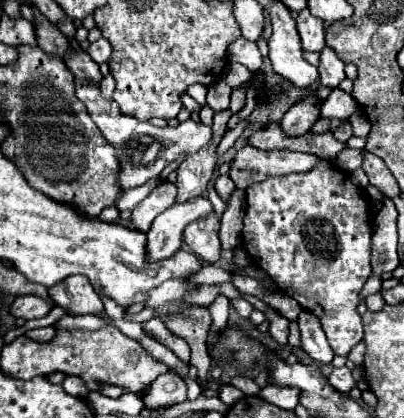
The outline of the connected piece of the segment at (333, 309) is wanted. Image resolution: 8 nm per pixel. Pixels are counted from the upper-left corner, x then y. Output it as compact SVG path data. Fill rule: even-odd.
M319 159L317 165L307 171L307 173L291 173L291 175L281 175L281 177L267 177L265 181L261 183L253 183L247 187L247 211L245 211L245 219L243 219L243 233L241 233L241 245L243 249L247 251L247 255L253 259L253 263L257 267L261 267L263 271L267 271L279 285L279 289L283 293L287 293L289 297L293 297L303 309L309 309L311 313L317 315L317 319L321 321L323 325L323 331L327 335L327 341L331 345L331 349L337 353L337 355L347 355L351 351L353 345L357 345L361 339L363 339L363 325L361 325L361 317L357 313L357 293L361 291L361 287L365 285L365 281L369 279L371 275L371 267L369 267L369 257L371 257L371 231L373 231L373 225L371 225L371 215L369 215L369 199L365 197L365 191L351 183L349 175L337 171L333 173L333 167L329 161L325 159Z

